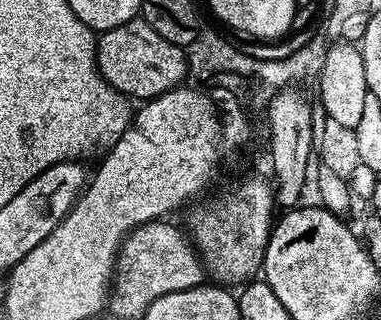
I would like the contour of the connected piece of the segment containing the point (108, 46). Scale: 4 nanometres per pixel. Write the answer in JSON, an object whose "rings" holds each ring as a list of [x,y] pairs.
{"rings":[[[139,16],[111,30],[103,30],[96,38],[98,71],[112,88],[134,100],[158,98],[187,81],[188,54],[179,43],[164,40],[156,28]]]}

